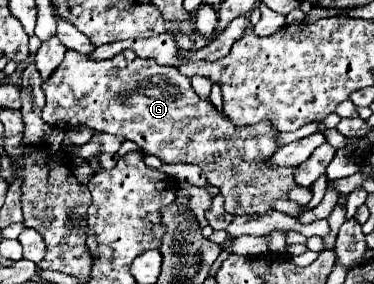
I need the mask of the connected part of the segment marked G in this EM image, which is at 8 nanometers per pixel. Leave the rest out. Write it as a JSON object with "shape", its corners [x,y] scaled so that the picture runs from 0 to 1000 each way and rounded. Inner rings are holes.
{"shape":[[[179,176],[168,232],[147,246],[147,261],[115,296],[120,324],[120,380],[115,380],[115,423],[131,444],[168,444],[184,458],[190,444],[233,444],[259,465],[291,465],[307,479],[329,479],[340,493],[366,500],[366,514],[382,528],[382,542],[420,549],[430,570],[468,577],[495,570],[511,577],[511,535],[521,535],[521,585],[532,585],[553,627],[559,655],[575,655],[602,690],[602,746],[612,754],[709,754],[725,746],[725,718],[746,697],[762,697],[778,662],[789,662],[789,592],[714,592],[703,570],[741,528],[741,458],[725,458],[714,430],[698,430],[693,444],[623,444],[612,415],[586,394],[559,352],[537,352],[516,310],[511,282],[495,275],[479,246],[463,232],[430,232],[414,211],[398,204],[361,204],[356,218],[340,218],[329,190],[254,218],[211,183]],[[318,317],[350,317],[350,359],[340,373],[318,373],[307,359],[307,324]]]}

